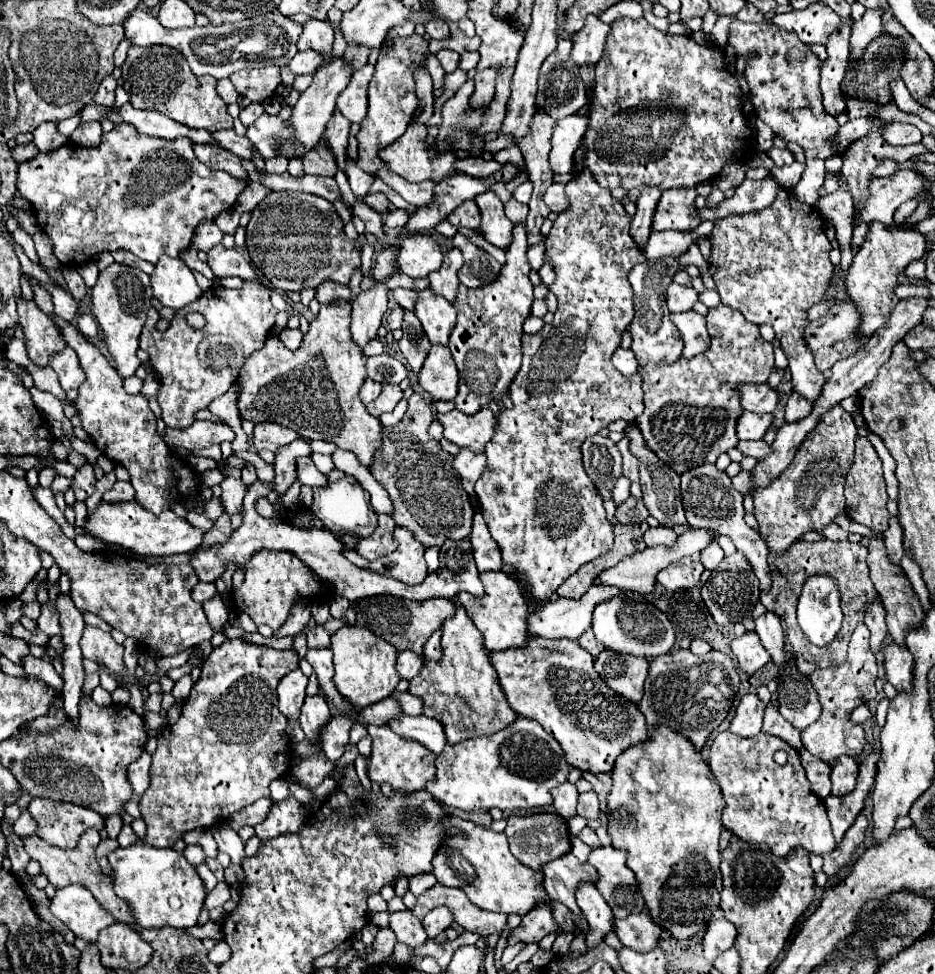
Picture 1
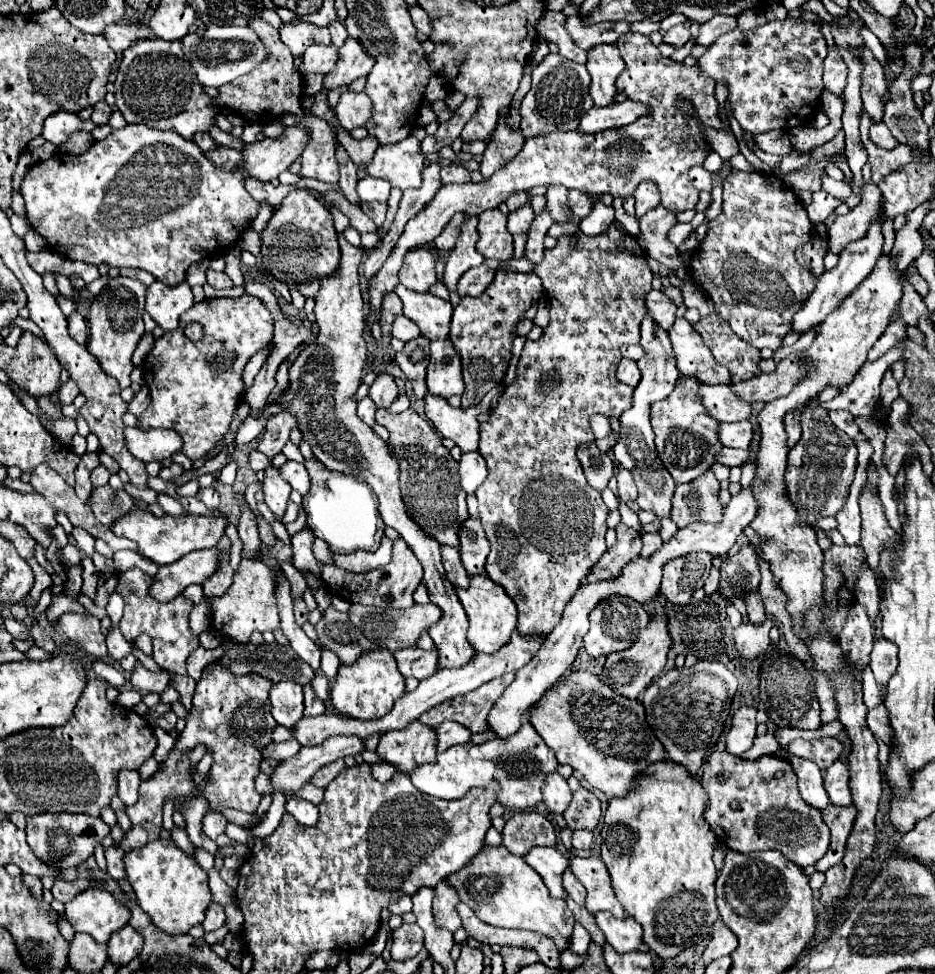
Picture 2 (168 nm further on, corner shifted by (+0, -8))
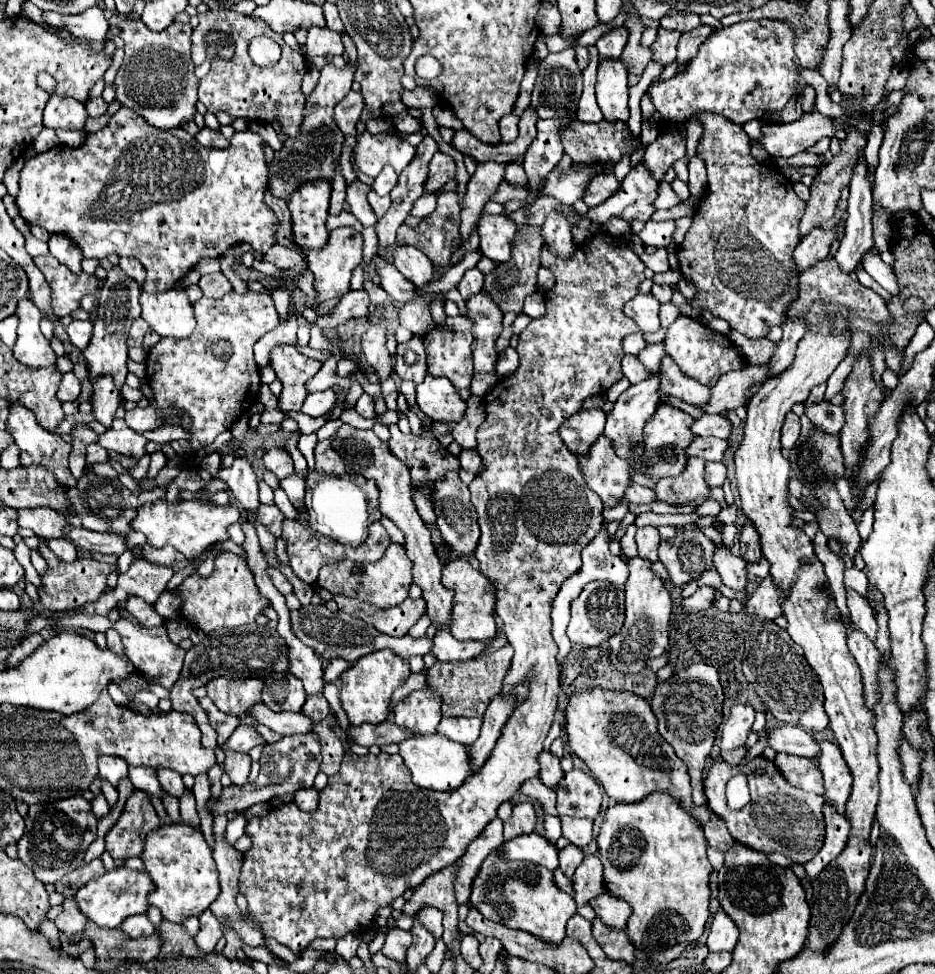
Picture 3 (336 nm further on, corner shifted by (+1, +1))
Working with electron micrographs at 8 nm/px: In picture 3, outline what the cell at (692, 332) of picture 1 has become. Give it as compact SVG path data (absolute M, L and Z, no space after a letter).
M682 315L668 327L664 345L666 345L666 353L676 361L676 365L686 375L702 381L704 385L716 385L720 375L734 369L742 369L746 365L746 359L736 351L734 343L728 337L712 331L710 327L706 327L696 319L682 317Z

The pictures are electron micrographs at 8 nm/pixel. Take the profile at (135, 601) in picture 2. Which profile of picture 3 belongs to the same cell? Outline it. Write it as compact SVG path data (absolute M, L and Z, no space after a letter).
M128 597L128 601L126 601L126 611L128 611L130 615L134 615L144 627L160 627L160 625L166 623L166 619L156 613L154 605L142 601L140 597Z

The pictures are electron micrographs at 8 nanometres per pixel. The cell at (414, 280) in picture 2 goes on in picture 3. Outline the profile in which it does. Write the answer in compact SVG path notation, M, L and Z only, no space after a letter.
M396 245L394 265L408 281L412 281L418 287L426 285L434 277L432 261L420 249L414 249L408 245Z

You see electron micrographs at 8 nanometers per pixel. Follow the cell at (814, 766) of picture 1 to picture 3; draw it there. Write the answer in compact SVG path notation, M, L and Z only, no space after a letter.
M778 753L774 763L790 785L794 785L798 789L804 789L804 791L812 791L812 793L824 797L826 791L824 791L822 773L820 773L814 759L788 755L788 753Z

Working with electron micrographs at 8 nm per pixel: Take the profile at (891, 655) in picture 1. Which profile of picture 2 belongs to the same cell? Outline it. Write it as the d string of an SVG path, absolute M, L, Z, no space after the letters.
M875 636L871 650L871 670L877 682L887 684L895 668L897 668L897 646L893 646L893 642L881 636Z

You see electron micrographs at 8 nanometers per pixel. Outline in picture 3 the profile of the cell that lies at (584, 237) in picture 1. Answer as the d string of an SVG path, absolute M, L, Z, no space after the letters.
M596 233L592 235L590 239L586 239L586 243L580 243L576 247L576 251L570 255L570 257L558 257L554 253L550 253L548 245L542 247L542 257L540 257L540 265L546 265L556 283L550 291L544 293L544 299L546 299L546 315L534 319L526 331L520 333L520 341L518 341L518 355L520 355L520 367L518 371L508 377L508 379L502 379L498 381L498 385L492 387L492 391L488 393L488 397L484 397L486 401L486 421L478 427L478 433L476 433L476 439L478 439L478 453L486 465L486 469L482 473L478 473L474 477L474 481L470 483L470 493L472 493L472 505L476 507L476 513L478 513L478 525L480 525L480 531L482 531L482 537L478 541L478 547L476 547L476 559L480 561L480 571L484 575L488 575L496 587L496 615L500 619L500 623L504 623L504 635L508 637L510 645L514 647L514 657L512 657L512 665L506 673L506 679L504 679L504 685L502 685L502 693L510 693L512 687L516 683L522 683L522 681L528 681L530 683L530 693L528 697L514 709L512 717L508 719L494 751L490 753L488 761L484 763L484 767L476 773L476 775L470 775L464 785L460 785L460 789L454 789L454 791L448 791L448 793L440 793L440 791L432 791L432 789L420 789L412 783L410 779L410 773L404 765L404 759L400 755L388 755L388 753L380 753L380 755L354 755L354 753L346 753L344 761L342 761L342 767L336 775L332 775L328 779L328 785L320 791L320 805L318 805L318 811L316 813L304 813L300 811L294 803L284 803L284 805L278 805L274 807L266 817L258 819L258 817L252 817L246 825L246 833L252 837L252 847L244 853L244 863L242 863L242 875L240 875L240 893L248 899L248 911L252 915L252 919L256 919L264 931L266 937L274 937L278 943L286 945L288 949L292 949L294 953L300 953L308 947L308 943L316 937L334 937L334 939L340 939L344 937L346 933L362 933L362 931L368 931L372 927L372 921L374 921L374 915L380 907L386 907L390 905L396 897L404 895L404 891L408 889L416 889L426 877L430 877L432 873L438 873L440 869L444 867L450 867L452 863L456 863L462 855L464 855L464 849L470 845L470 841L474 841L478 837L478 833L496 817L496 809L500 803L508 801L514 797L514 793L518 791L520 783L530 779L530 777L536 777L538 775L538 755L542 751L542 743L546 739L546 733L550 729L550 725L554 723L556 719L556 699L558 699L558 687L560 687L560 673L558 673L558 663L556 663L556 653L558 653L558 647L554 643L554 637L552 637L552 619L550 619L550 611L552 611L552 601L560 589L560 585L570 577L574 575L580 565L582 565L582 549L598 535L600 527L602 527L602 501L600 497L588 489L586 481L584 481L584 475L582 475L582 469L580 469L580 463L578 459L570 453L570 449L564 445L564 441L560 439L560 425L576 415L580 409L582 409L582 403L584 399L588 397L594 397L594 395L604 395L616 381L622 379L622 371L620 371L620 359L624 357L624 351L622 351L622 337L630 335L630 333L636 333L638 331L638 325L636 321L632 321L630 317L626 317L624 313L624 303L630 301L636 293L638 293L638 285L644 281L644 269L646 265L642 263L642 259L630 249L630 245L626 243L628 239L626 237L612 237L608 233Z

